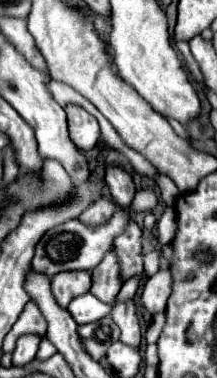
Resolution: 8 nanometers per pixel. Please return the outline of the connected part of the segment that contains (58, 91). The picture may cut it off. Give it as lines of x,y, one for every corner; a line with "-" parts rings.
50,81
50,95
54,97
54,101
58,101
60,105
66,105
66,103
78,103
78,105
82,105
86,111
90,111
94,117
96,117
96,107
86,99
86,97
82,97
78,91
74,91
74,89
70,89
70,85
62,85
60,81

